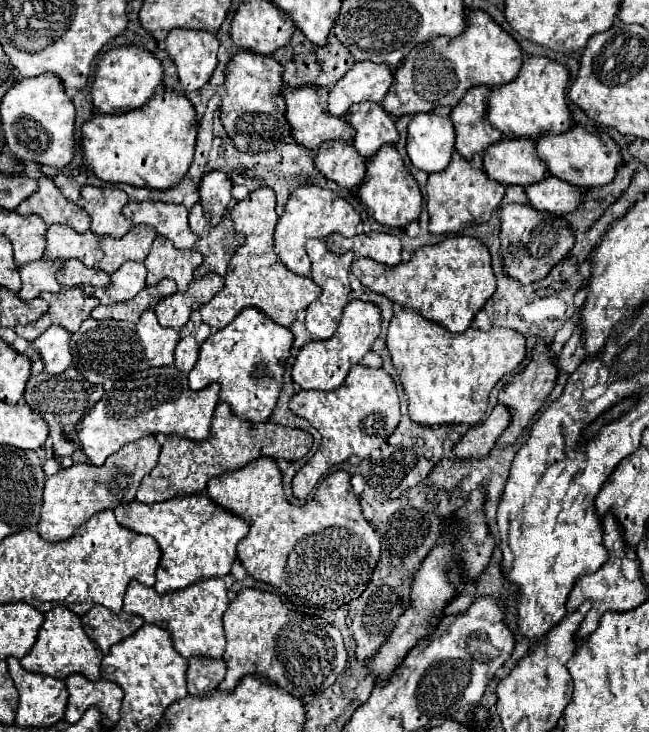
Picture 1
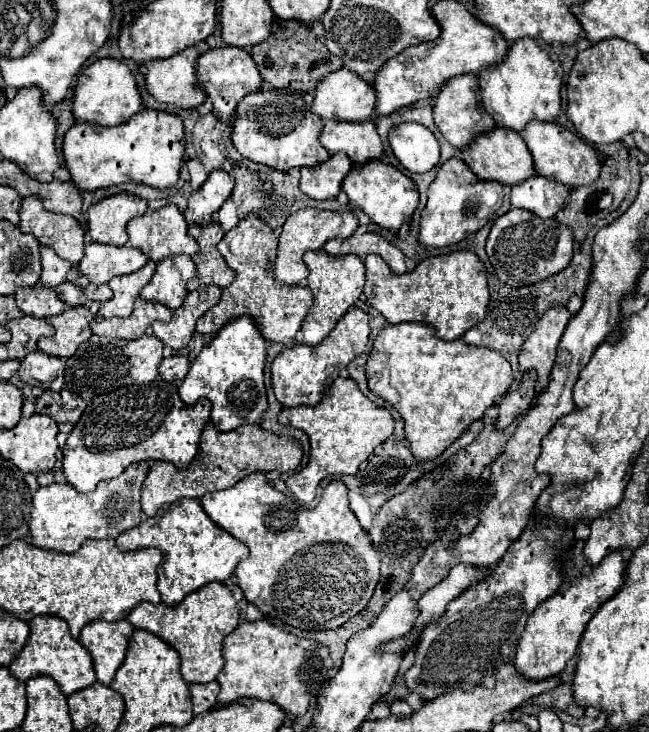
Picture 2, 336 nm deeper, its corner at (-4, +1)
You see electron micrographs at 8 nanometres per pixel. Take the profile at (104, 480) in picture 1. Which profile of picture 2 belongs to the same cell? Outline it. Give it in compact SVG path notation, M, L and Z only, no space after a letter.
M149 462L131 464L117 478L99 482L89 494L77 492L69 484L49 484L39 488L33 496L33 512L29 522L31 544L57 552L75 552L87 538L117 538L123 530L137 526L143 520L139 498L147 472Z

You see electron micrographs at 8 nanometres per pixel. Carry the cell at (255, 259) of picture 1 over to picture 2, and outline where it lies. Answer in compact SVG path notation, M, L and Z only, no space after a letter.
M247 214L233 230L223 236L217 248L225 258L227 266L233 268L237 276L231 286L223 288L219 304L207 310L197 320L197 332L215 334L237 316L249 314L261 324L261 332L267 340L289 344L301 330L303 320L307 318L307 312L313 306L313 294L307 286L287 286L275 280L273 262L277 250L277 236L273 234L271 226L257 214Z

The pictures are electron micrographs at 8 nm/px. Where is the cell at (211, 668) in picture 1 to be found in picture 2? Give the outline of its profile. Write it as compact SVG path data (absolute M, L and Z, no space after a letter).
M207 682L207 684L189 684L191 692L191 702L193 702L193 712L201 714L217 706L217 694L219 694L219 684L217 682Z

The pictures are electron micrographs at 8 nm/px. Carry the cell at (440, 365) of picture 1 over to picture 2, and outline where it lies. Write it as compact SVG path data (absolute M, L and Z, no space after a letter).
M425 322L387 324L373 342L365 372L369 390L401 412L405 420L405 434L411 442L411 452L421 460L437 458L449 444L453 444L453 440L457 440L467 430L471 422L479 420L487 408L497 404L497 400L513 384L511 364L503 354L483 346L469 346L461 338L453 342L441 340L435 328Z

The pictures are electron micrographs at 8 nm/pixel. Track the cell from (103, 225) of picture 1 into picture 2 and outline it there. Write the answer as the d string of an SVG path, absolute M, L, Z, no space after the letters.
M119 192L107 196L87 210L87 228L93 242L125 246L127 232L125 226L131 218L145 214L147 202L131 192Z

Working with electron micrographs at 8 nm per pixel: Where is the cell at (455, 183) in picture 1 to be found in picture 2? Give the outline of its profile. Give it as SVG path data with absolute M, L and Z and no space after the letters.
M449 158L439 166L437 178L429 186L429 200L421 214L419 242L431 248L457 244L485 226L501 208L501 202L503 186L499 182L485 182L477 178L461 158Z

